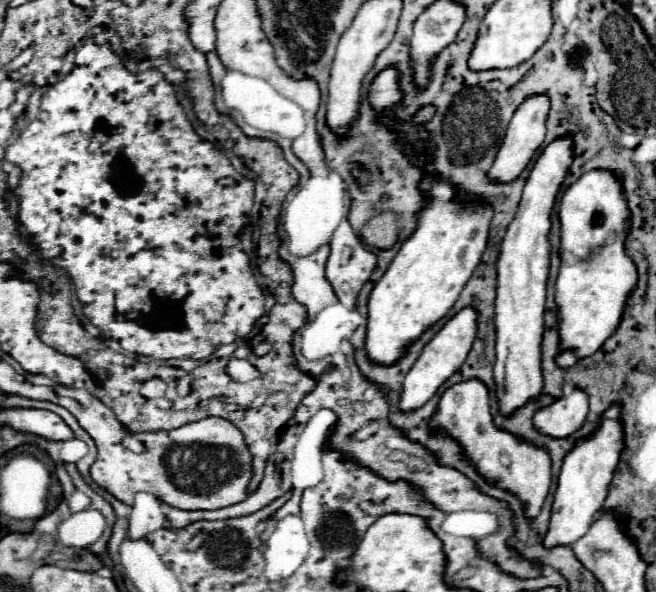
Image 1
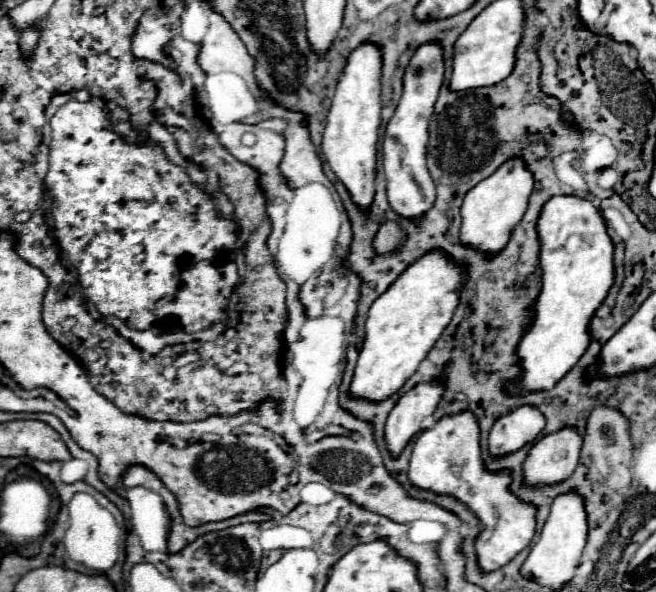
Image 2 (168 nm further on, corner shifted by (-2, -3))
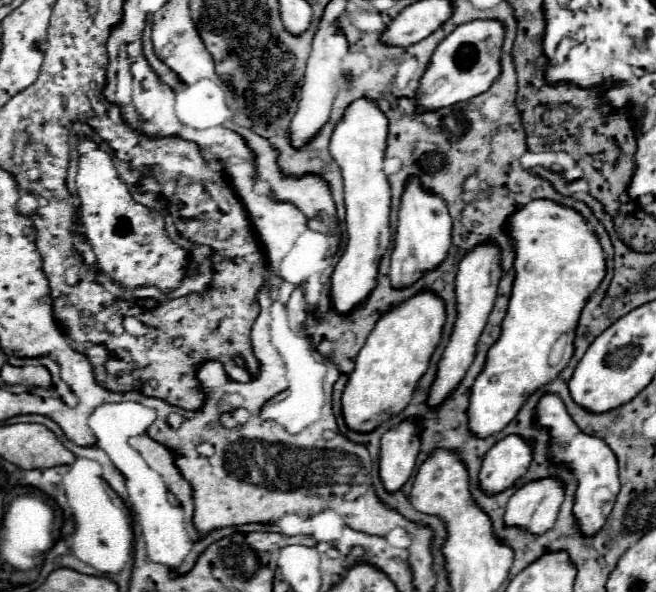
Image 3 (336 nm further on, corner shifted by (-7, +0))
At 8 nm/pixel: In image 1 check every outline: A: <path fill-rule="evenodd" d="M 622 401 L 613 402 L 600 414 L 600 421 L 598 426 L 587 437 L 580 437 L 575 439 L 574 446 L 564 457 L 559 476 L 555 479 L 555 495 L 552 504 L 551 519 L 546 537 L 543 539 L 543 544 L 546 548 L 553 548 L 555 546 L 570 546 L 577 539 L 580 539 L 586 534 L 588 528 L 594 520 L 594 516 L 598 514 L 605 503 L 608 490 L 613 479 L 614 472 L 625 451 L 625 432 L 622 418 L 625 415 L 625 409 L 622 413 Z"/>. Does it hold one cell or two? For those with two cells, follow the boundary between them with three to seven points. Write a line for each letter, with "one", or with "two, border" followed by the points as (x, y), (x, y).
A: one

